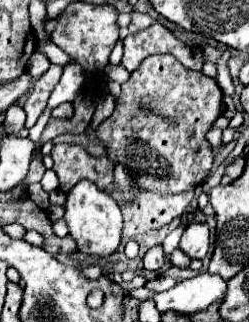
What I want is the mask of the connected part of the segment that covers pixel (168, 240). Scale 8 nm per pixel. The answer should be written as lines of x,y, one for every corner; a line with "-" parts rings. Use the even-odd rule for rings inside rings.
181,224
175,230
173,230
162,242
163,250
165,253
164,266
162,266
160,270
157,270
157,272
165,271
172,266
168,258
172,253
172,251
179,246
180,238
181,238

